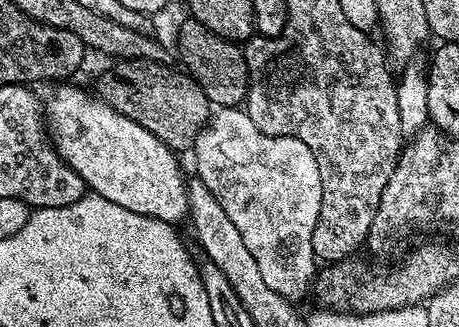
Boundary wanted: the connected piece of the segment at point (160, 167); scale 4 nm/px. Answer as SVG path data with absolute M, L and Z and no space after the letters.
M60 82L48 97L43 97L42 108L46 113L46 127L52 141L52 147L62 160L82 178L82 182L95 195L110 198L118 206L126 206L136 214L146 214L162 222L176 226L188 213L188 180L176 161L177 153L165 146L150 130L138 126L130 118L118 114L105 100L97 98L91 91L83 92L75 88L72 82Z

